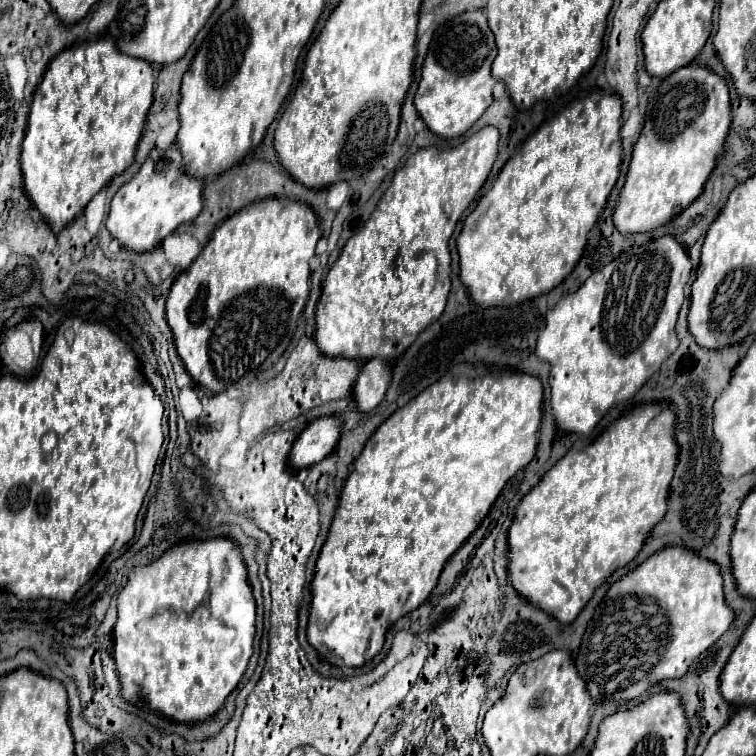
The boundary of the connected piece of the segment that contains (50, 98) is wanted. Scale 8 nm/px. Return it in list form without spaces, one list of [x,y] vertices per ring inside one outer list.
[[[96,39],[96,41],[86,41],[86,43],[78,43],[74,47],[68,47],[64,51],[60,51],[48,65],[42,83],[36,87],[34,91],[34,99],[32,99],[32,107],[30,107],[30,115],[28,115],[28,127],[26,127],[26,137],[22,143],[22,177],[24,177],[24,189],[28,193],[28,197],[32,199],[32,203],[36,205],[36,209],[50,221],[50,225],[54,227],[54,231],[60,231],[66,223],[74,221],[84,207],[88,205],[88,201],[104,187],[110,183],[110,179],[118,173],[122,173],[132,161],[134,161],[134,151],[136,151],[136,143],[142,135],[144,129],[144,121],[148,115],[148,109],[152,105],[152,89],[154,89],[154,69],[152,63],[146,59],[136,59],[130,57],[126,53],[122,53],[114,39]]]

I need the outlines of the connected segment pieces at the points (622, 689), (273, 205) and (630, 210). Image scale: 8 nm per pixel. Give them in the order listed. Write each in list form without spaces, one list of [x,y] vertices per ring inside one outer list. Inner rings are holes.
[[[670,545],[650,555],[608,589],[582,637],[576,667],[596,703],[608,699],[630,701],[664,679],[684,677],[690,665],[728,631],[732,621],[734,611],[724,601],[720,567],[686,547]]]
[[[294,199],[254,201],[214,229],[198,259],[178,275],[166,301],[166,319],[174,333],[178,355],[194,383],[212,393],[226,389],[242,391],[280,359],[310,295],[310,259],[320,237],[316,213],[306,203]]]
[[[686,65],[674,71],[670,77],[666,77],[660,83],[658,93],[652,95],[652,121],[650,121],[650,99],[648,99],[646,123],[638,143],[634,145],[628,177],[620,191],[620,199],[612,217],[616,229],[620,233],[644,233],[668,223],[672,217],[682,213],[702,193],[706,179],[714,171],[718,159],[724,155],[730,123],[732,123],[732,115],[730,115],[728,87],[726,81],[720,75],[716,75],[712,69],[702,65]]]

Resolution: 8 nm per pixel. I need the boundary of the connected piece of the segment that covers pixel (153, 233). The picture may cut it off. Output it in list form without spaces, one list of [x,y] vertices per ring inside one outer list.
[[[174,143],[168,149],[154,147],[140,171],[116,191],[106,219],[106,229],[128,251],[144,253],[158,247],[164,237],[176,231],[182,223],[196,219],[200,211],[202,181],[182,169],[182,153]]]

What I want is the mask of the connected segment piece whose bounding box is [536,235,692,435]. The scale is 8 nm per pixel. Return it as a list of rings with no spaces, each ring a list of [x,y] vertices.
[[[666,235],[620,253],[620,257],[590,275],[576,293],[566,295],[548,313],[546,327],[538,337],[536,355],[550,363],[552,413],[562,431],[590,435],[612,405],[630,399],[660,369],[662,361],[676,351],[678,337],[674,327],[690,271],[692,263],[686,249],[674,237]]]

